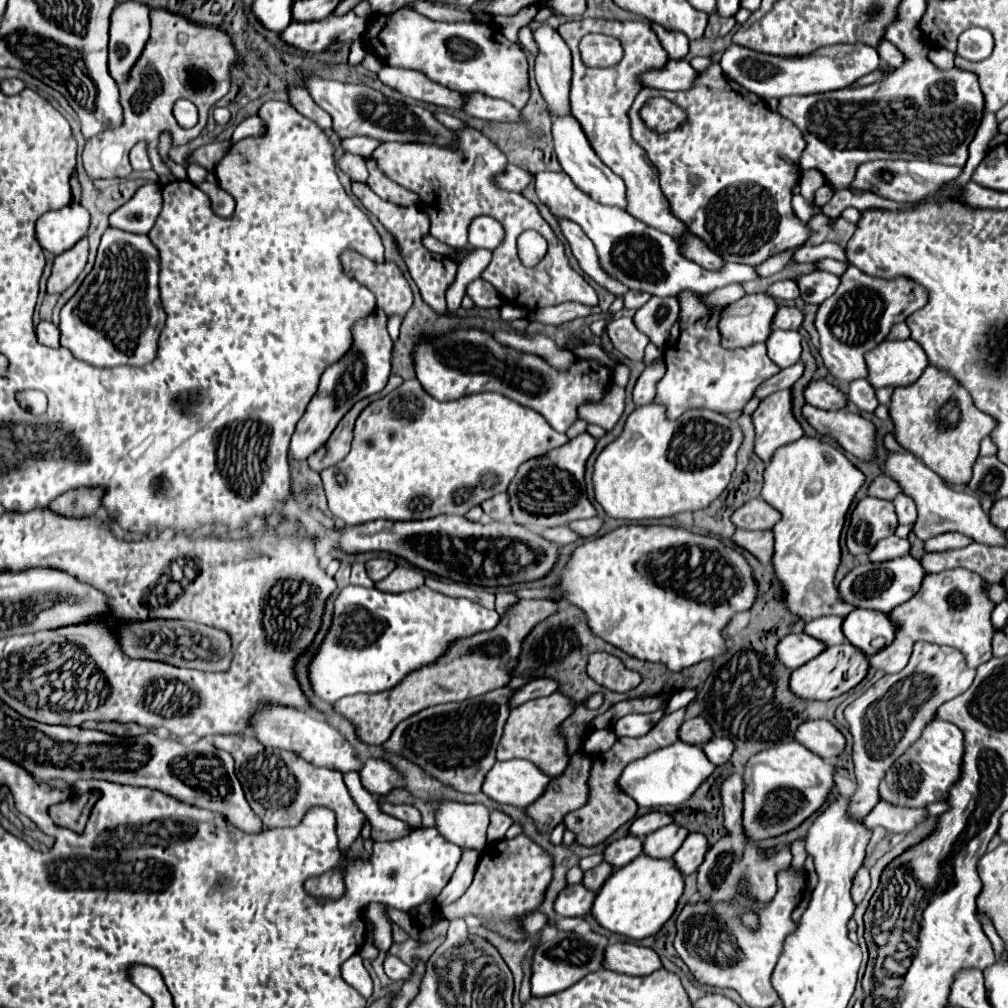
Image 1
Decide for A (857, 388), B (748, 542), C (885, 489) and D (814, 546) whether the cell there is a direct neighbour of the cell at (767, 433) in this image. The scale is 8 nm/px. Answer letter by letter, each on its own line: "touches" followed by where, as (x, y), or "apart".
A: apart
B: apart
C: apart
D: touches (783, 445)

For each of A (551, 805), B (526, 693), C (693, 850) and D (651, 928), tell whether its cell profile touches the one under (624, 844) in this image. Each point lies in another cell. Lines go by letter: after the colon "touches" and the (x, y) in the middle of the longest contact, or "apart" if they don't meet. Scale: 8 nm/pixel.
A: apart
B: apart
C: apart
D: touches (628, 862)

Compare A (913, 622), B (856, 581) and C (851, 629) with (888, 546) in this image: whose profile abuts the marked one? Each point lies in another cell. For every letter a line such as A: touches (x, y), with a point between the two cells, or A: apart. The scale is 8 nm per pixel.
A: apart
B: touches (887, 560)
C: apart

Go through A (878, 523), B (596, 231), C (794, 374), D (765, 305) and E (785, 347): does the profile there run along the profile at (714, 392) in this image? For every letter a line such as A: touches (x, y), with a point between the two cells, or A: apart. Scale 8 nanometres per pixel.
A: apart
B: touches (690, 290)
C: touches (765, 380)
D: touches (738, 346)
E: touches (770, 358)

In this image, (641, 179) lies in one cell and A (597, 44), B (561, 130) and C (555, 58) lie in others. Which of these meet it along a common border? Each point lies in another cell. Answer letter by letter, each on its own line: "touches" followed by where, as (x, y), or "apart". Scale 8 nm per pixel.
A: touches (604, 35)
B: touches (600, 158)
C: touches (571, 68)

